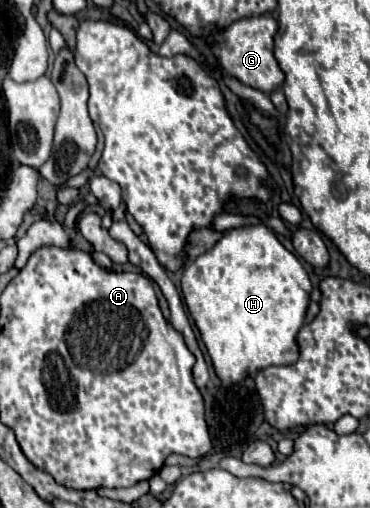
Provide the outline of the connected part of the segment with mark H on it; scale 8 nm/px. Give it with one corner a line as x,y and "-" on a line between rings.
265,224
241,226
225,232
219,242
205,254
197,256
191,266
183,270
181,292
189,308
195,326
199,328
201,340
213,360
215,372
221,382
235,384
247,374
255,374
261,368
291,364
297,360
295,336
303,326
303,318
309,304
311,280
303,264
277,240
277,236

